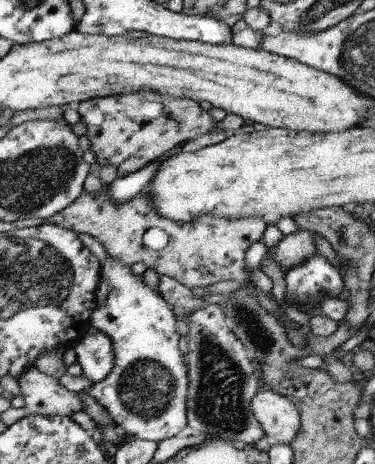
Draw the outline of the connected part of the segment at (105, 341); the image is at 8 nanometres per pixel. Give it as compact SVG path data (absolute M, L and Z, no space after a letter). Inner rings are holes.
M97 331L86 334L72 346L75 360L82 370L82 375L90 382L103 380L113 368L113 349L109 337Z

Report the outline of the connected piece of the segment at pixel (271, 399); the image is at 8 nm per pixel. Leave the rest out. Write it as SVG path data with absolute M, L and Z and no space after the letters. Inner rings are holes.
M261 390L253 395L249 408L264 437L271 437L275 444L291 444L291 440L297 438L300 418L288 398L279 396L273 390Z

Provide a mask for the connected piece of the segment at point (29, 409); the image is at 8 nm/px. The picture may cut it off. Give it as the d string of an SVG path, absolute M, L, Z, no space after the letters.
M34 366L16 378L27 416L71 416L83 410L79 394L66 390L55 378L41 374Z

